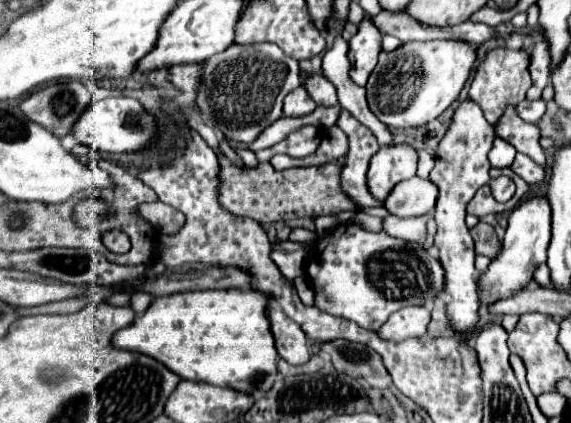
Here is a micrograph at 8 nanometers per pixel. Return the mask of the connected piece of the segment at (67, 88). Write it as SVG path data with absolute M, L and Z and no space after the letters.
M57 81L25 97L19 109L53 135L65 137L89 103L91 93L81 81Z

